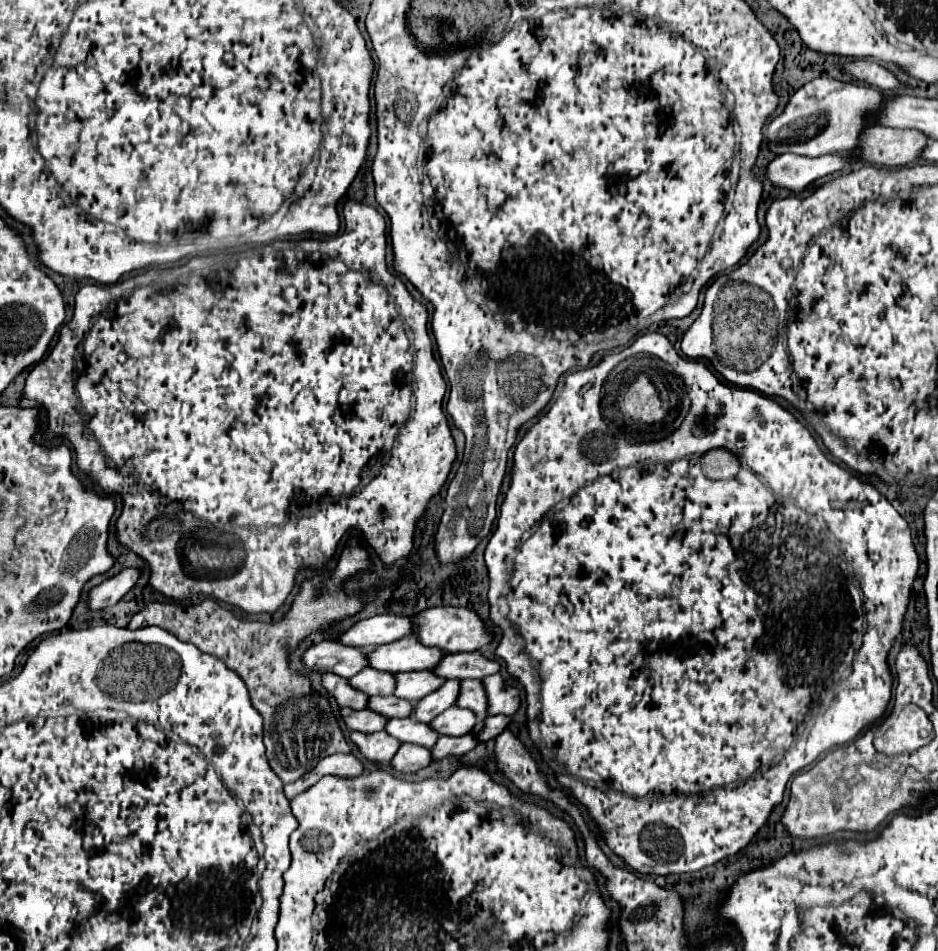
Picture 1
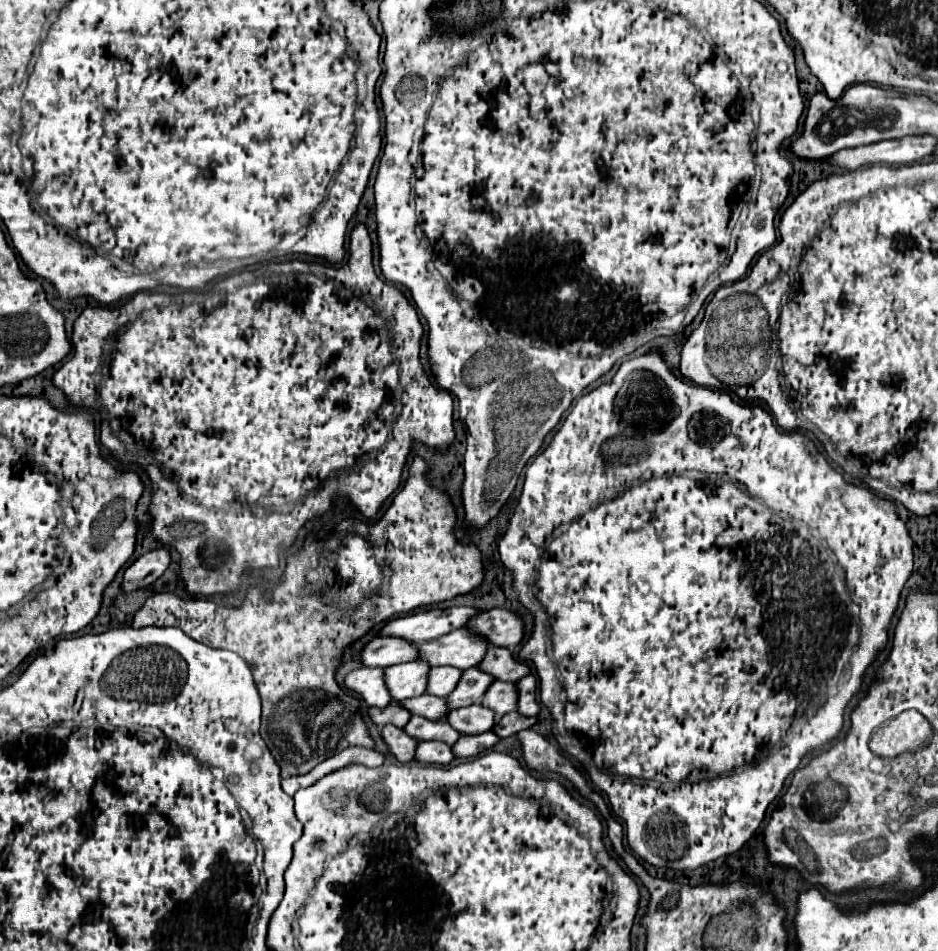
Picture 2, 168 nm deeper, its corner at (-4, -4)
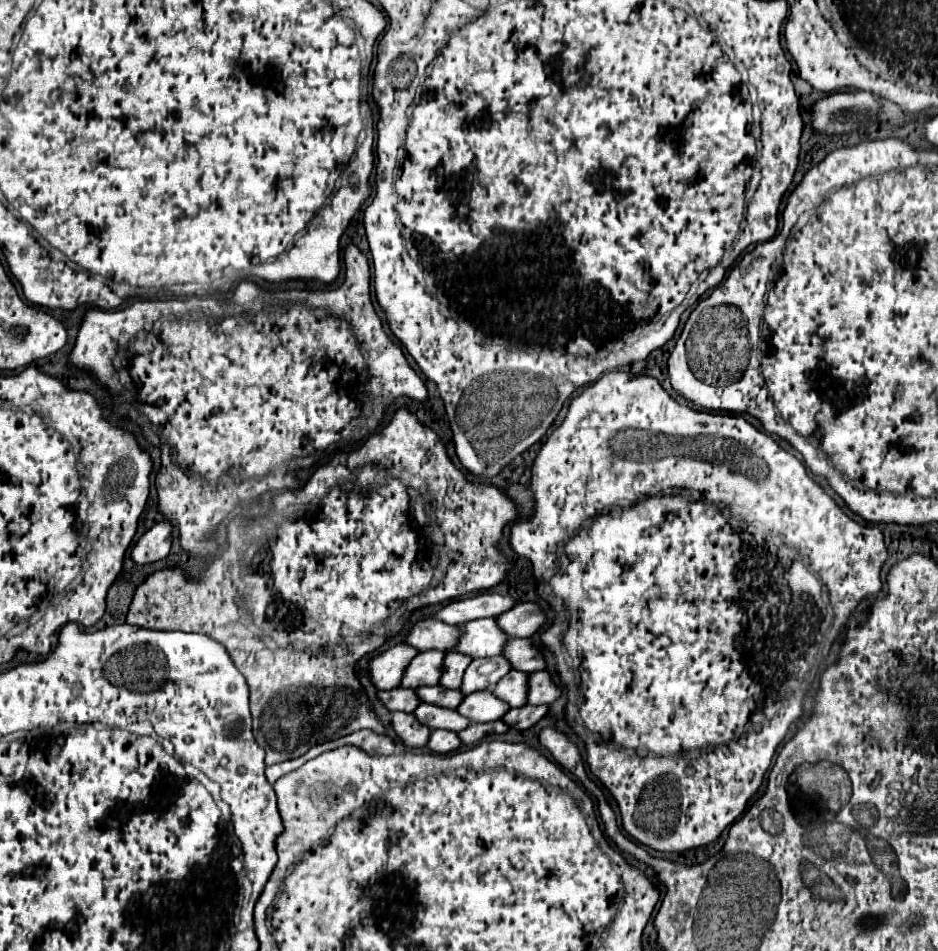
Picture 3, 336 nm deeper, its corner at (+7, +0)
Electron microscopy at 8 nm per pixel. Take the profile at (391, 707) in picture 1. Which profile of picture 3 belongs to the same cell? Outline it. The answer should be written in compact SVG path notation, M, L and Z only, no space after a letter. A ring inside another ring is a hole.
M436 684L436 686L422 686L416 692L418 692L422 702L430 702L430 704L444 706L444 708L456 708L464 700L464 694L460 694L460 690L450 690L450 688L444 688L440 684Z

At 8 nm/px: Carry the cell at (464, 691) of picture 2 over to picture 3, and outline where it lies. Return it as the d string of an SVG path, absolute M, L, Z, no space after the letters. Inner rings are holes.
M504 656L476 658L476 660L472 660L472 664L468 666L468 670L464 674L462 692L472 694L476 690L490 688L492 686L492 676L494 676L494 686L496 686L496 682L500 678L504 678L504 674L508 674L510 670L512 670L512 664Z

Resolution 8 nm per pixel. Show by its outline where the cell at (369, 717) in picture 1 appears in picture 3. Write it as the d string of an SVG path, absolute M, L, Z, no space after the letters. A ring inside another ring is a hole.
M392 688L378 692L380 700L386 704L390 712L402 710L402 712L414 712L416 706L420 706L420 698L416 698L416 690L404 690L404 688Z

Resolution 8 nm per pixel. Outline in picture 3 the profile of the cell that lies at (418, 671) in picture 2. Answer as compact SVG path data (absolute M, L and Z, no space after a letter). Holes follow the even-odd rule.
M428 650L428 652L420 652L410 666L404 672L402 684L404 688L420 688L420 686L434 686L440 680L442 674L442 664L444 664L444 656L446 652L440 650Z

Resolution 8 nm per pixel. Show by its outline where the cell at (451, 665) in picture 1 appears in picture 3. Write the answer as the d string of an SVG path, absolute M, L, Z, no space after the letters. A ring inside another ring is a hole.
M512 638L504 648L504 656L512 662L512 668L522 672L536 672L546 668L546 660L532 638Z

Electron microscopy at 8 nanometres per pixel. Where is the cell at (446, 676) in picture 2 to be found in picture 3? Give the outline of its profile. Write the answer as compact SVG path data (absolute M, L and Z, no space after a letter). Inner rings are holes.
M448 652L446 660L444 660L444 672L440 678L440 684L446 688L460 688L464 670L468 668L468 662L472 662L472 658L468 658L468 654L460 654L460 652Z

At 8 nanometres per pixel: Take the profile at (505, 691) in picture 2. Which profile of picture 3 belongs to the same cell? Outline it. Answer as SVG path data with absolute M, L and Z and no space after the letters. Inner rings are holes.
M510 670L494 688L492 692L508 702L512 708L524 706L528 698L528 672L520 670Z

